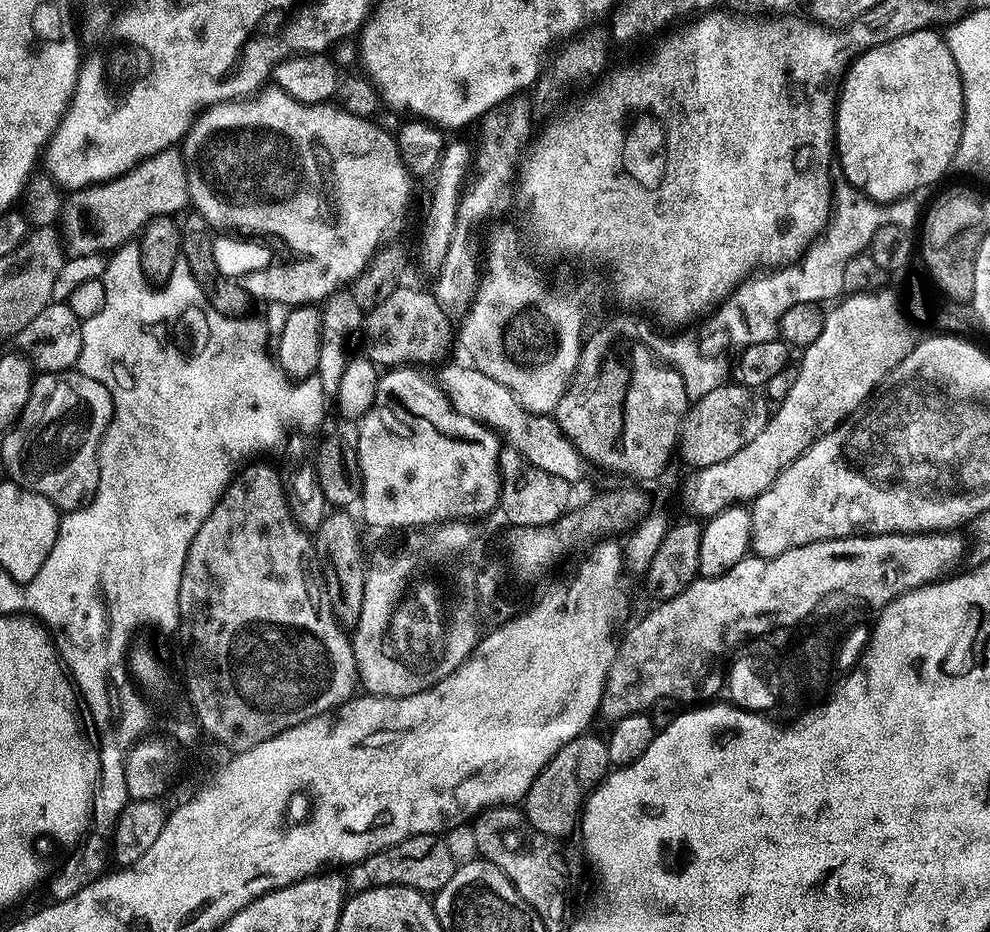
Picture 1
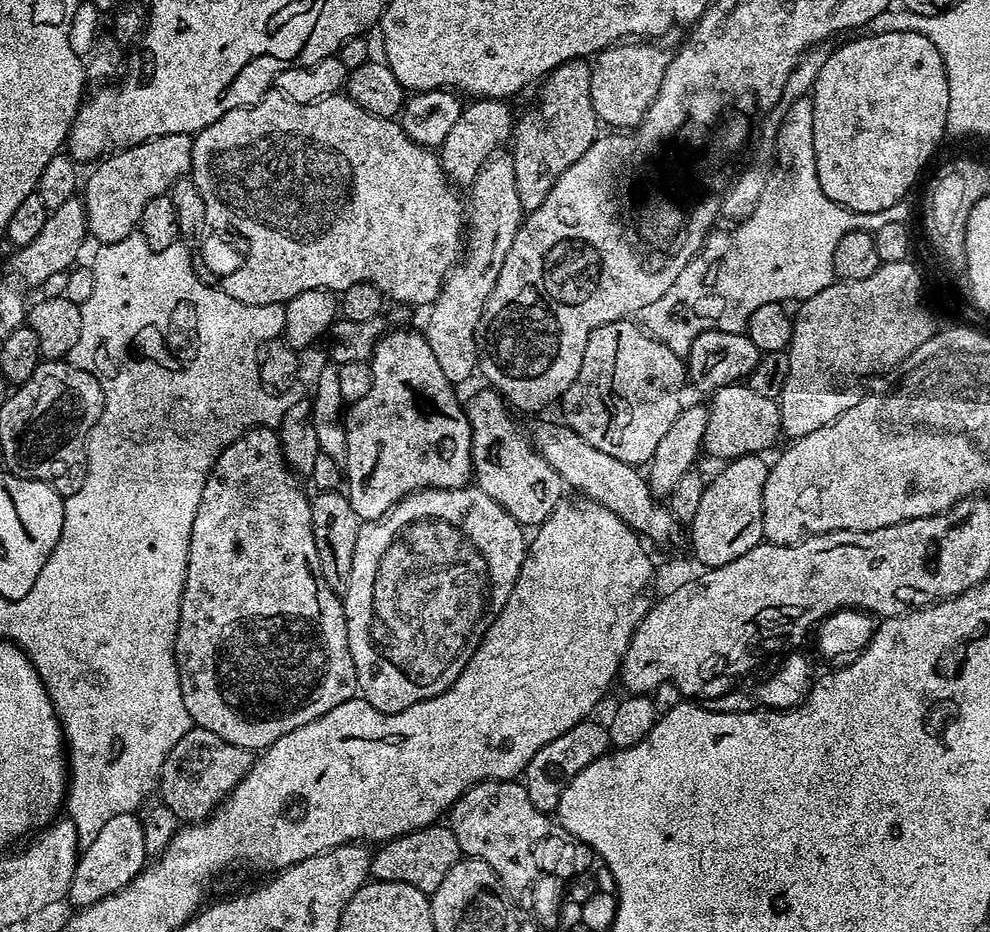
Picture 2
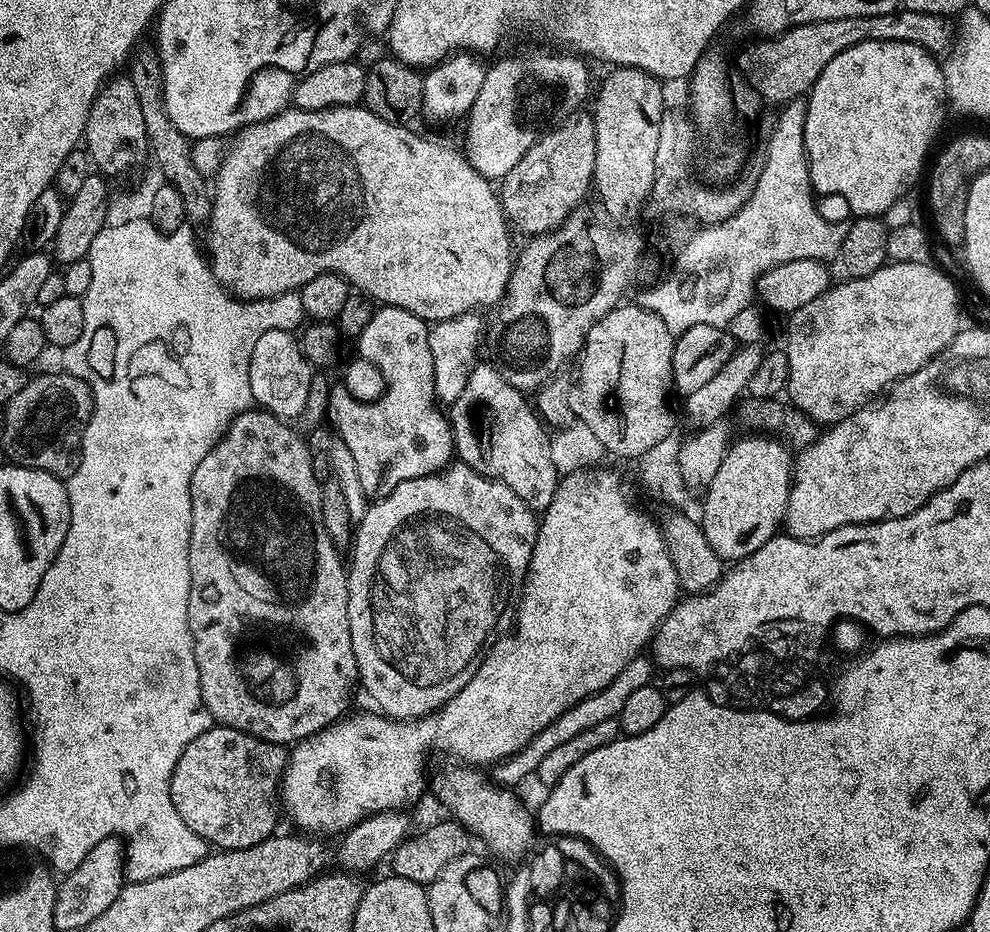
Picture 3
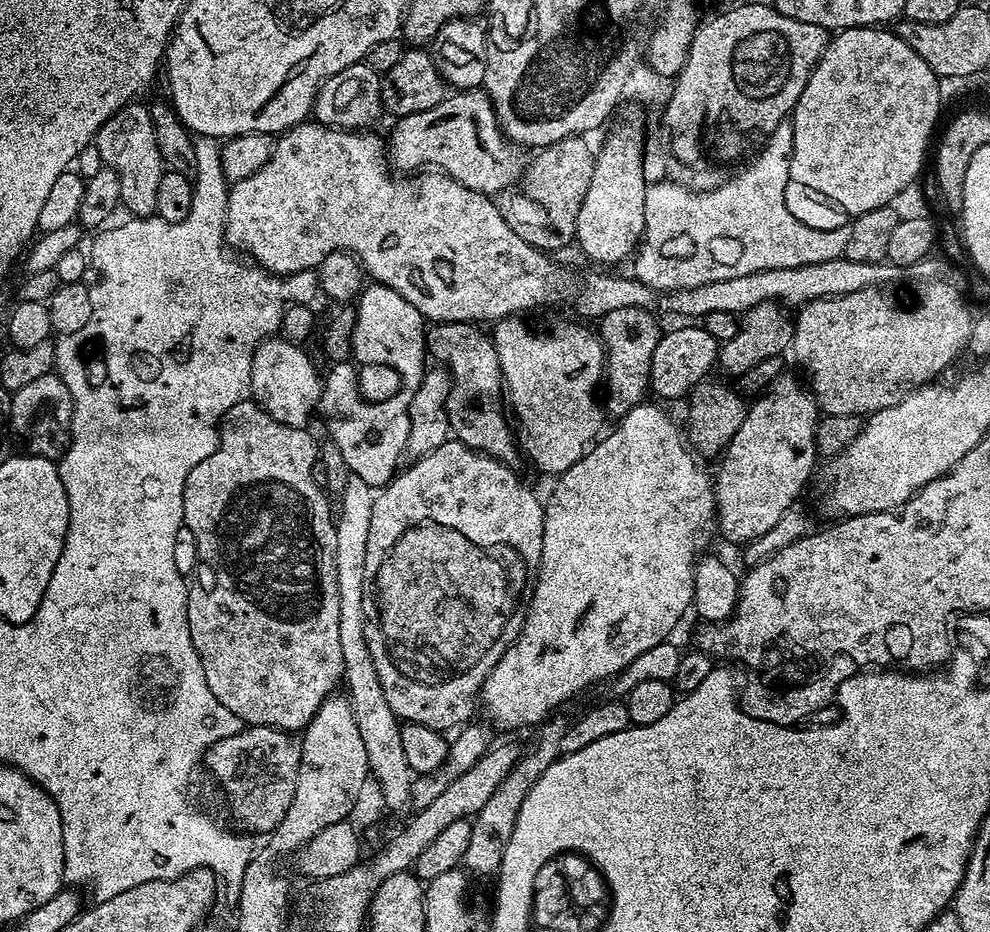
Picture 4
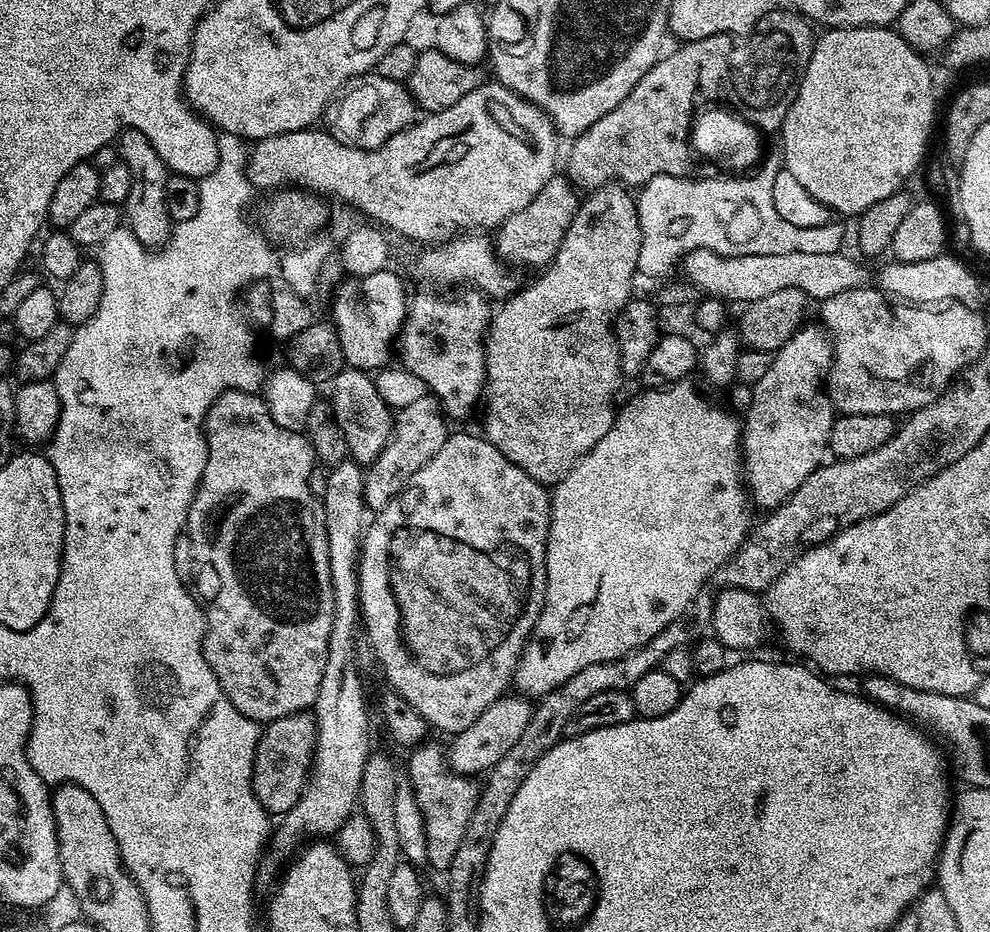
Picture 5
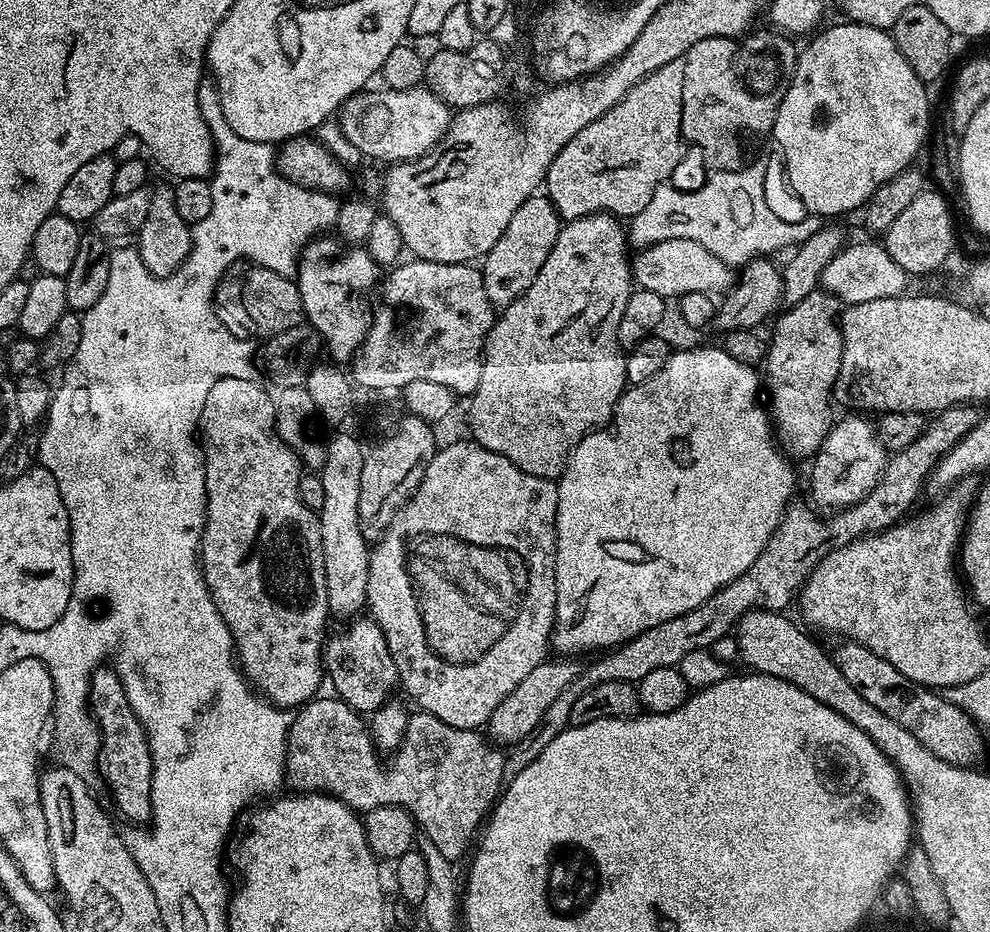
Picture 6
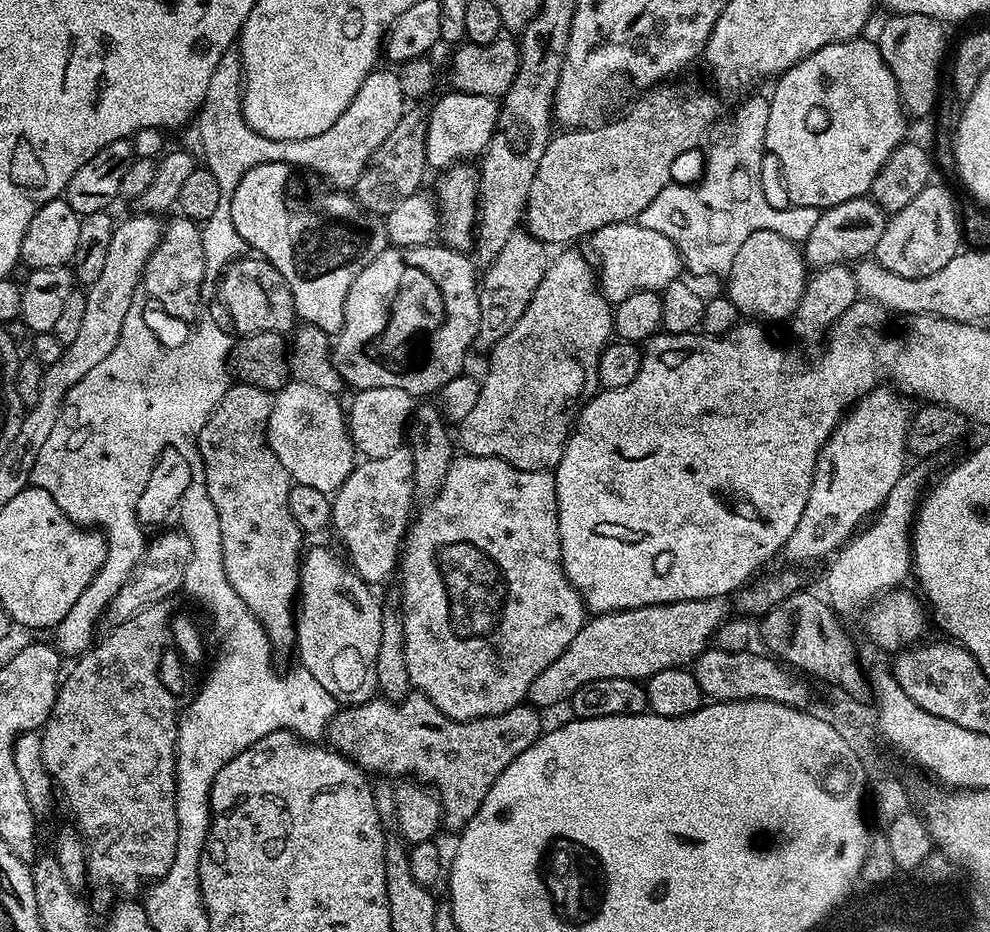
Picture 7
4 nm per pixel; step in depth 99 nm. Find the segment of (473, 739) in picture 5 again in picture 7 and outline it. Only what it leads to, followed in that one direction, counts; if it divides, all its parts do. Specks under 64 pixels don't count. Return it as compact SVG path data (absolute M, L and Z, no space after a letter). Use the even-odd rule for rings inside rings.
M727 599L683 600L677 604L655 604L622 612L604 612L591 617L570 644L530 686L526 700L537 709L571 701L578 686L598 678L630 678L641 682L667 668L691 665L713 643L730 612Z

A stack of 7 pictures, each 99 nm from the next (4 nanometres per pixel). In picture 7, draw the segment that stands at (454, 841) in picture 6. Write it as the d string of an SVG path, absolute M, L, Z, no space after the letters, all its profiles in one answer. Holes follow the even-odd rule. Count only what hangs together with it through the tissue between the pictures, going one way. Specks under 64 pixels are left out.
M416 690L399 702L373 698L364 704L341 707L328 724L326 737L335 751L354 761L365 773L385 772L434 786L444 812L443 827L462 830L478 814L502 770L540 739L539 715L535 707L517 706L497 716L455 720L442 714L430 698Z

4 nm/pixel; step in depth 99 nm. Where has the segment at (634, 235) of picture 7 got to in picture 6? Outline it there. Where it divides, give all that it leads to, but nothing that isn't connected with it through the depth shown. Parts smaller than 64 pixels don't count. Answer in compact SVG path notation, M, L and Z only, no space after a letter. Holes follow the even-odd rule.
M670 238L657 244L649 244L641 247L639 251L640 253L638 253L637 256L635 253L634 259L631 261L632 275L635 283L639 285L643 291L653 292L665 298L671 298L671 296L673 296L673 298L679 298L691 292L723 294L734 284L733 265L719 260L717 256L710 254L710 250L706 250L706 246L702 246L690 238Z

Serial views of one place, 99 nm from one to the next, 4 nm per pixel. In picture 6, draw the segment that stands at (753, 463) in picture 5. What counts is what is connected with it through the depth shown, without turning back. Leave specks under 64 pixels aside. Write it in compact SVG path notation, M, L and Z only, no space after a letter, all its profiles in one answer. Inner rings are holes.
M817 290L806 294L802 302L785 307L771 325L773 326L772 340L770 336L766 344L766 355L762 361L762 384L766 389L766 404L770 409L774 435L781 449L789 457L815 456L834 423L834 415L832 416L834 389L838 370L842 366L842 350L844 349L844 339L840 329L841 311L842 305L836 297L830 295L829 292Z

